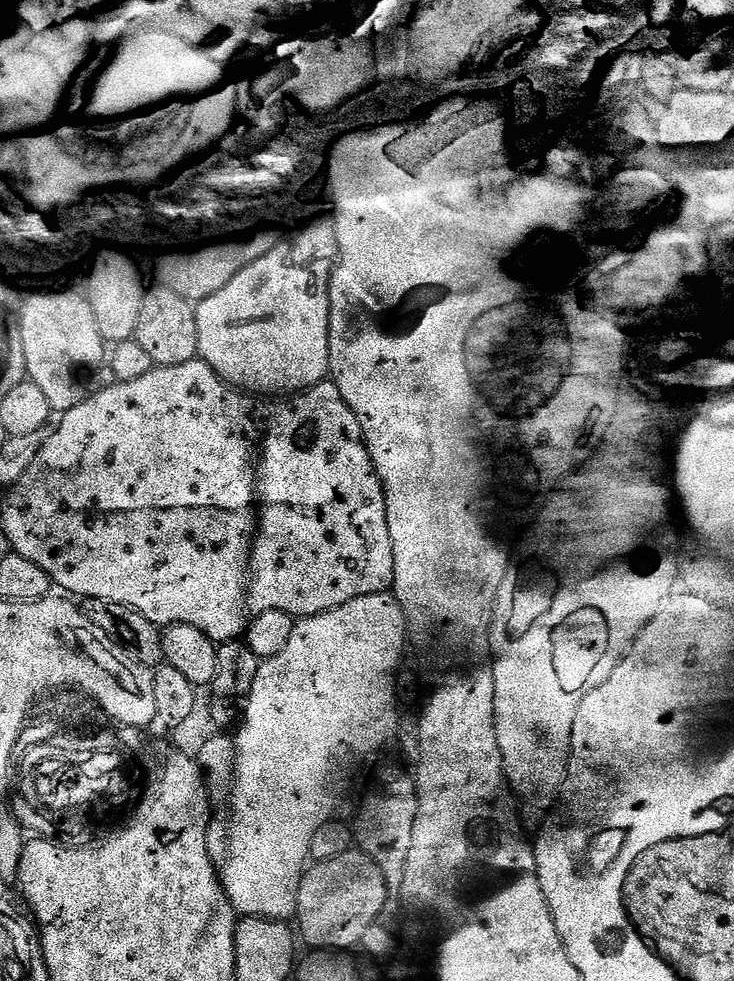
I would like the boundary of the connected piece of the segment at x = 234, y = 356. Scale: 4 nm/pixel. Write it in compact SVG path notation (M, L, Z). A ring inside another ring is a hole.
M278 242L226 278L214 294L206 294L206 298L195 301L191 309L195 355L211 366L225 382L245 393L280 394L283 388L303 389L325 375L329 353L328 307L324 293L324 261L319 255L294 264L286 259L284 247Z

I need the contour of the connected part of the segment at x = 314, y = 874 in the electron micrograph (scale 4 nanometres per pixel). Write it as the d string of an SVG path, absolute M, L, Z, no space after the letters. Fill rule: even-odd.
M362 850L338 854L338 858L313 863L305 871L296 903L295 923L300 923L298 936L312 950L352 950L359 945L366 926L384 909L390 898L382 870Z

